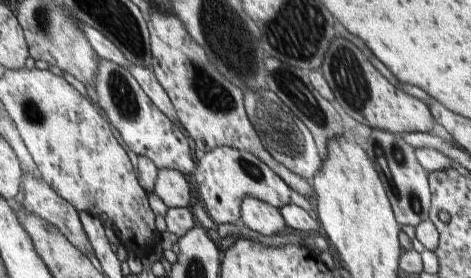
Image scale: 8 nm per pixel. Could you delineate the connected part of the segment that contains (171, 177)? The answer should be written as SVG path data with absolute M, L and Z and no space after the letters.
M158 169L158 177L154 186L155 194L169 207L191 207L194 193L189 188L189 181L177 169Z

